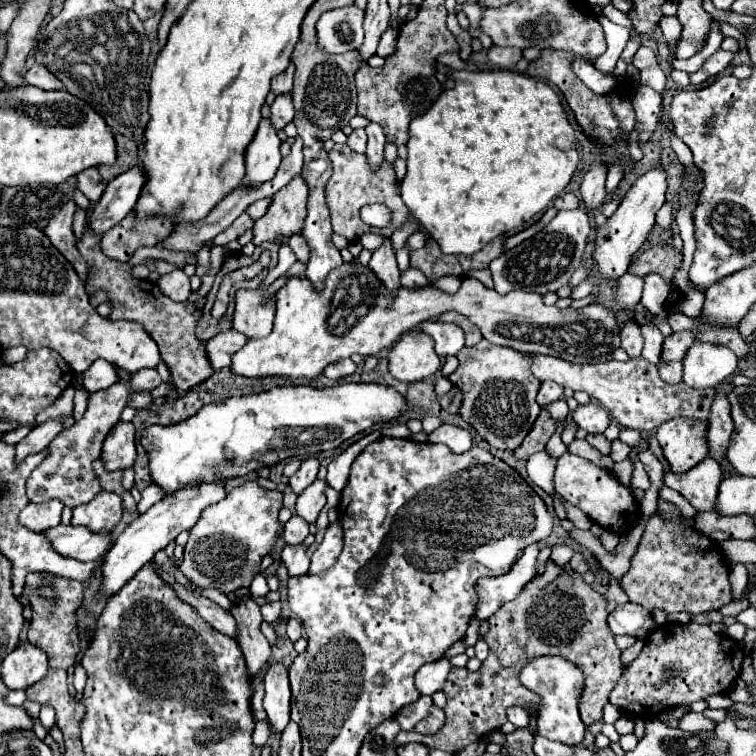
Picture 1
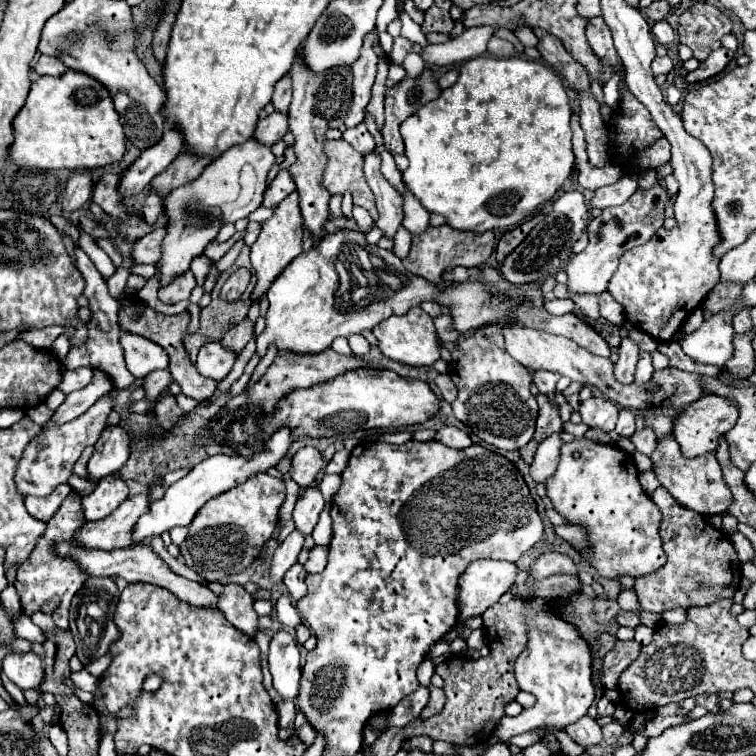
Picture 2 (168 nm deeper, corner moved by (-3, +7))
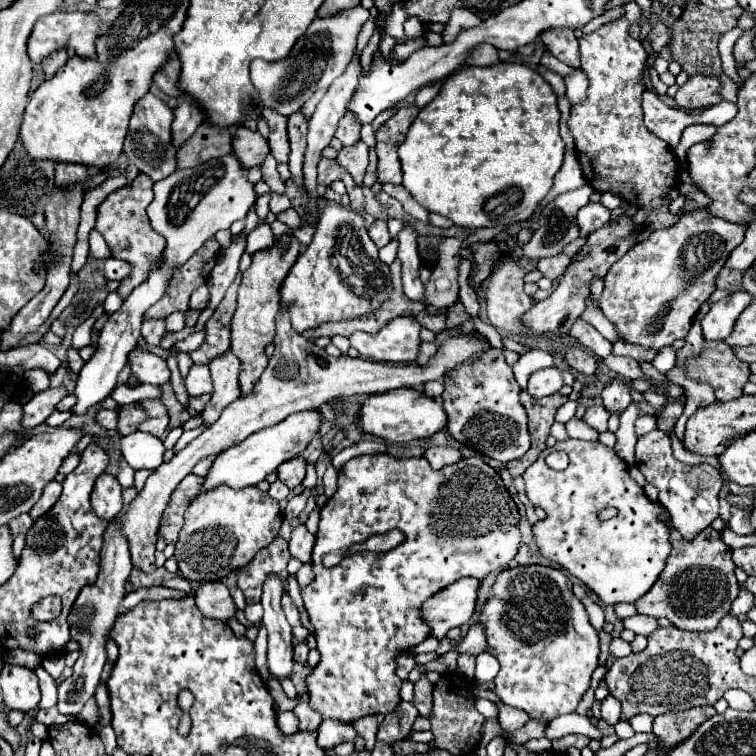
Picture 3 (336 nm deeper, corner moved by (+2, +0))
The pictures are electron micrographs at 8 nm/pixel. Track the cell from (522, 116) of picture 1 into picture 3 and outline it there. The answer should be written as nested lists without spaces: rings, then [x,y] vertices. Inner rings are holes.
[[[499,63],[493,67],[463,67],[449,75],[439,91],[439,95],[419,111],[417,119],[411,123],[405,141],[399,145],[399,159],[401,159],[401,169],[403,169],[403,187],[409,191],[409,195],[423,205],[427,211],[439,213],[447,219],[451,219],[455,225],[465,227],[465,229],[477,229],[477,227],[505,227],[505,225],[515,225],[515,223],[525,223],[539,203],[545,199],[553,185],[555,173],[563,165],[563,155],[565,155],[565,141],[559,135],[559,109],[557,109],[557,97],[551,89],[551,85],[533,69],[519,65],[519,63]]]

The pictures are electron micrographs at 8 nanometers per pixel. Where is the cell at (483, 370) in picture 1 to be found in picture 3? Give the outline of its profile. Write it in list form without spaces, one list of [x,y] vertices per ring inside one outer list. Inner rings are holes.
[[[491,347],[481,357],[447,371],[441,399],[449,417],[449,435],[477,453],[493,457],[501,463],[523,457],[531,443],[527,433],[527,411],[519,403],[519,393],[521,387],[505,361],[503,349]]]

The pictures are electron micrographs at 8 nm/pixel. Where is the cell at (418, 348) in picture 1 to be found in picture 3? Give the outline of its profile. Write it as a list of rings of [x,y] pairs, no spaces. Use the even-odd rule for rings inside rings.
[[[397,317],[375,335],[355,331],[349,339],[351,347],[355,347],[365,359],[383,363],[415,363],[421,345],[419,331],[421,325],[415,317]]]

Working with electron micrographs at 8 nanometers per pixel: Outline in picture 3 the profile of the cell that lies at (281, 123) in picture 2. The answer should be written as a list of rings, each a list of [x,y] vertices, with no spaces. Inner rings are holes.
[[[239,125],[233,135],[233,153],[247,163],[247,169],[251,169],[255,165],[261,165],[271,153],[271,149],[269,141],[259,131],[251,131]]]

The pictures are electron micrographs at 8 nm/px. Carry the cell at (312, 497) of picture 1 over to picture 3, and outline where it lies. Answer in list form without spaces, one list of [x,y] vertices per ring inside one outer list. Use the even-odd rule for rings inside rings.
[[[297,525],[291,533],[291,541],[289,541],[289,553],[291,557],[307,563],[311,561],[311,551],[315,545],[315,535],[311,535],[307,531],[305,525]]]

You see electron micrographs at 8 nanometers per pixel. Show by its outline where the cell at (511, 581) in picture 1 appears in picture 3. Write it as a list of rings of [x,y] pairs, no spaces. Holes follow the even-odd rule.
[[[463,577],[451,583],[439,595],[431,597],[423,605],[423,619],[431,625],[431,635],[447,635],[449,629],[465,625],[475,613],[477,593],[481,581],[475,577]]]

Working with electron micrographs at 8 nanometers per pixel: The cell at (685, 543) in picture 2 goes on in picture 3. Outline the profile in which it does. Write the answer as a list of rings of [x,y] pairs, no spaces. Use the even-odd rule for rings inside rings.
[[[667,511],[661,513],[661,521],[669,525],[671,535],[671,553],[667,557],[667,565],[659,575],[657,583],[635,601],[637,613],[651,617],[667,617],[671,623],[685,631],[711,631],[717,627],[719,619],[729,613],[731,603],[739,593],[739,585],[735,579],[735,565],[731,561],[729,547],[721,541],[719,531],[707,527],[695,535],[695,539],[687,541],[681,533],[671,525],[671,517]]]

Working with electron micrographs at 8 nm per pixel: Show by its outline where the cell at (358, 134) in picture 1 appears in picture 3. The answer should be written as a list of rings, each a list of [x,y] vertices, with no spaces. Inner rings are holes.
[[[359,139],[355,145],[343,147],[339,151],[339,155],[337,155],[337,161],[351,173],[351,177],[355,179],[357,185],[361,185],[365,169],[367,169],[367,163],[369,163],[367,151],[369,151],[369,147]]]

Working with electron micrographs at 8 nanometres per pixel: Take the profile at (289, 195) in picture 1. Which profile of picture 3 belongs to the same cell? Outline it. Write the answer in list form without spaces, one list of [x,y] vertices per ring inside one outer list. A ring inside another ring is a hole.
[[[283,233],[281,237],[275,239],[275,245],[271,249],[263,249],[253,253],[249,269],[243,273],[243,281],[239,287],[239,297],[237,297],[237,311],[233,315],[233,325],[231,325],[231,351],[241,359],[241,393],[247,395],[261,373],[267,367],[267,357],[265,357],[265,347],[273,341],[275,337],[275,315],[279,313],[279,287],[297,261],[301,251],[299,241],[293,237],[293,233]]]

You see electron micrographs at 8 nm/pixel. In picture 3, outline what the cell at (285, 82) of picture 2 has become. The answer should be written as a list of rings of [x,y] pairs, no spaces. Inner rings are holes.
[[[263,107],[261,115],[267,119],[269,123],[269,147],[273,157],[279,163],[287,163],[287,155],[289,155],[289,141],[287,141],[287,117],[277,113],[275,109]]]

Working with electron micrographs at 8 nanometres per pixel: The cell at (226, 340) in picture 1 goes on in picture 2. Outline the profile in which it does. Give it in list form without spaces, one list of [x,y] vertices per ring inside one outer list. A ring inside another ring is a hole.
[[[210,342],[200,348],[196,370],[202,376],[220,382],[232,370],[232,366],[234,366],[234,352],[222,348],[220,342]]]

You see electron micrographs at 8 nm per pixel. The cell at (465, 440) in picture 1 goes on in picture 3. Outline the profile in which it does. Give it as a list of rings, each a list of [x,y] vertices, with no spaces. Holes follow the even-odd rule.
[[[447,445],[445,447],[429,447],[423,457],[429,459],[433,469],[441,469],[449,463],[457,463],[461,459],[461,451],[455,447],[447,447]]]

